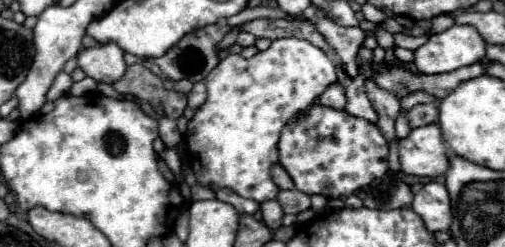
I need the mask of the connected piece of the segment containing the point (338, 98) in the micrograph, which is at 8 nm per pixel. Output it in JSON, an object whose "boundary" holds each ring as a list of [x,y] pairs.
{"boundary":[[[333,83],[325,89],[325,93],[319,97],[319,105],[343,109],[345,107],[345,87],[341,83]]]}

